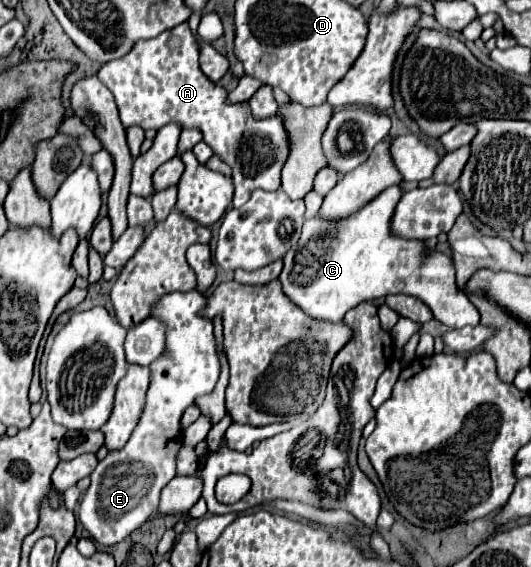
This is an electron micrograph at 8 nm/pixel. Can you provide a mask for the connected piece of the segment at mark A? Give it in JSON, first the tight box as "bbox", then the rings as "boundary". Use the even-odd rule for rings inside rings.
{"bbox":[97,21,289,207],"boundary":[[[183,21],[173,29],[163,31],[155,39],[137,41],[131,51],[119,59],[103,63],[97,71],[101,83],[113,93],[115,103],[121,113],[121,123],[125,127],[139,125],[141,129],[161,129],[167,123],[179,123],[183,129],[199,129],[203,133],[203,141],[233,169],[233,207],[241,207],[247,203],[253,189],[275,191],[281,187],[281,169],[289,157],[289,133],[285,129],[285,121],[281,115],[271,115],[265,119],[253,117],[249,103],[229,103],[229,93],[225,87],[213,83],[199,67],[199,43],[191,33],[189,25]]]}

